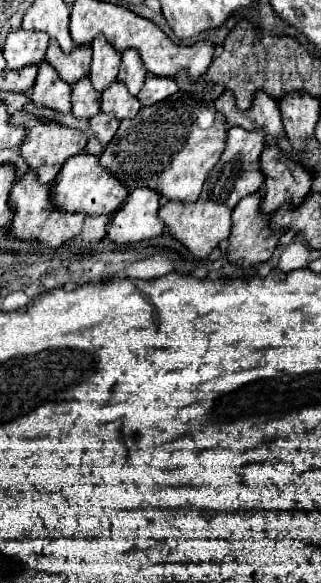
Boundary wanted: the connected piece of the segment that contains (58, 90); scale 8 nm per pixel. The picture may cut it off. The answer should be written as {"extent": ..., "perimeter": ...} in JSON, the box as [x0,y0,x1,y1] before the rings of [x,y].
{"extent":[30,63,72,115],"perimeter":[[[42,63],[36,79],[36,89],[32,87],[30,99],[36,107],[46,107],[66,115],[70,113],[70,91],[72,87],[64,83],[48,63]]]}

